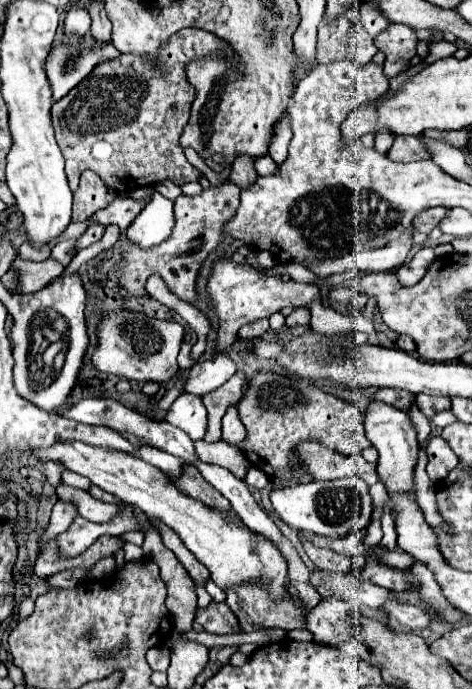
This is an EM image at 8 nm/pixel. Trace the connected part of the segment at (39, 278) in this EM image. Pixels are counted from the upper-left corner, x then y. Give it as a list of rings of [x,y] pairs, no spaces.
[[[17,257],[11,267],[19,273],[19,293],[39,291],[63,273],[63,265],[59,261],[53,261],[51,257],[41,263],[23,261]]]

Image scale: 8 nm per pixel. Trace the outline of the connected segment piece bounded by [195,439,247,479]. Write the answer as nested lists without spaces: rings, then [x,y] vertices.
[[[197,441],[195,443],[195,451],[197,457],[205,463],[215,463],[221,465],[225,469],[231,469],[233,475],[237,475],[239,479],[245,479],[247,473],[247,461],[243,457],[241,451],[233,449],[231,445],[227,445],[225,441],[215,441],[215,443],[207,443],[207,441]]]

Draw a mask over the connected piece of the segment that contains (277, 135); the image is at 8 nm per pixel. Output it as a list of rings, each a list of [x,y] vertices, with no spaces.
[[[285,111],[281,121],[277,121],[277,127],[273,127],[273,137],[271,137],[271,143],[269,143],[269,155],[277,163],[285,161],[291,137],[293,137],[293,133],[291,133],[291,125],[289,125],[289,113]]]

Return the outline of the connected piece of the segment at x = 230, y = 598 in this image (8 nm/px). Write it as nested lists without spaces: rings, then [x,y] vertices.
[[[237,585],[237,589],[225,589],[227,593],[227,605],[229,609],[237,615],[241,631],[251,631],[251,629],[261,629],[261,627],[277,627],[285,631],[293,629],[307,629],[307,615],[309,611],[305,609],[303,601],[289,593],[285,601],[273,601],[269,593],[265,593],[265,585]]]

